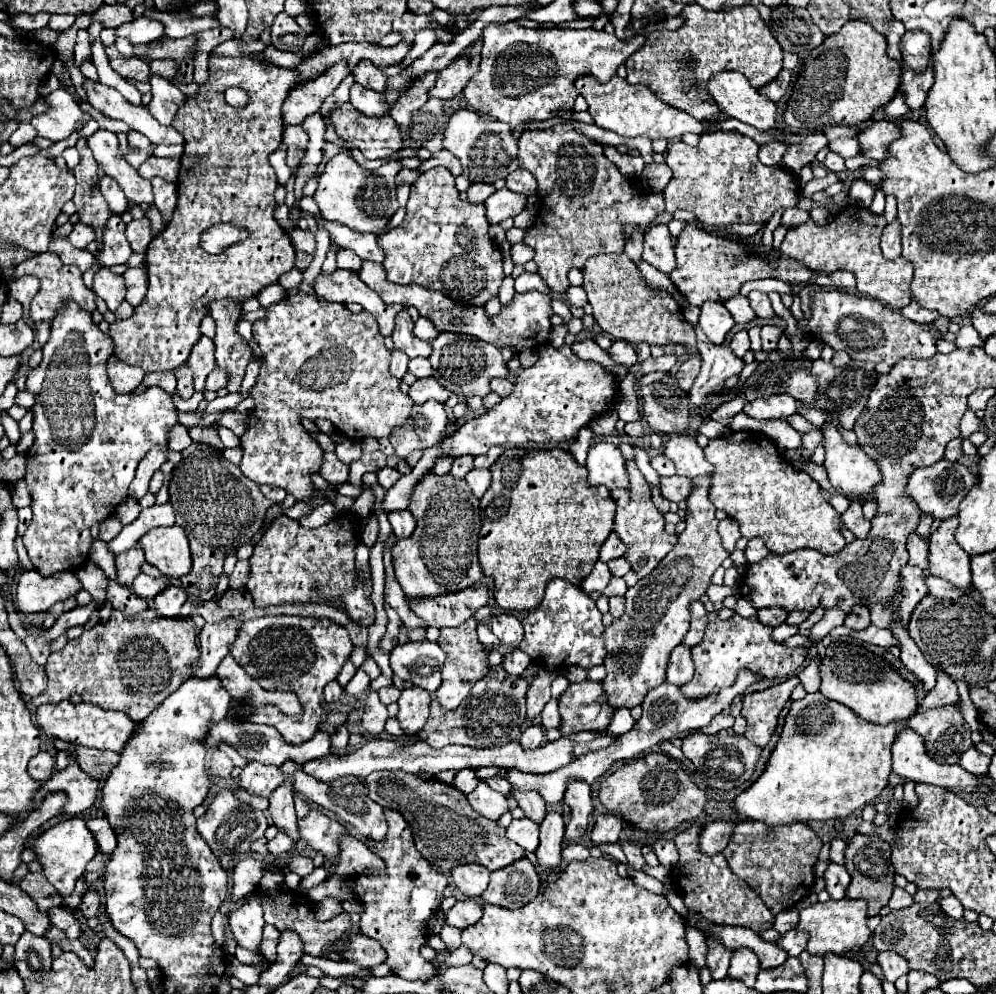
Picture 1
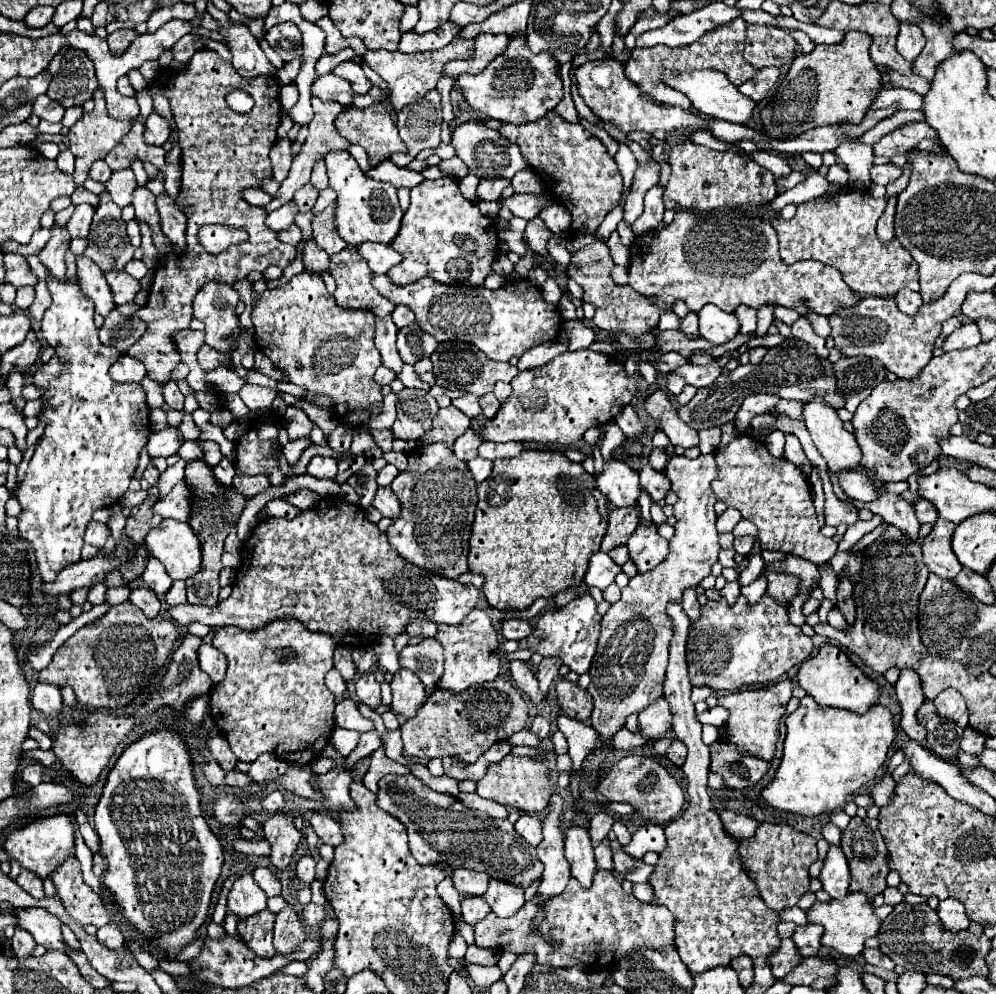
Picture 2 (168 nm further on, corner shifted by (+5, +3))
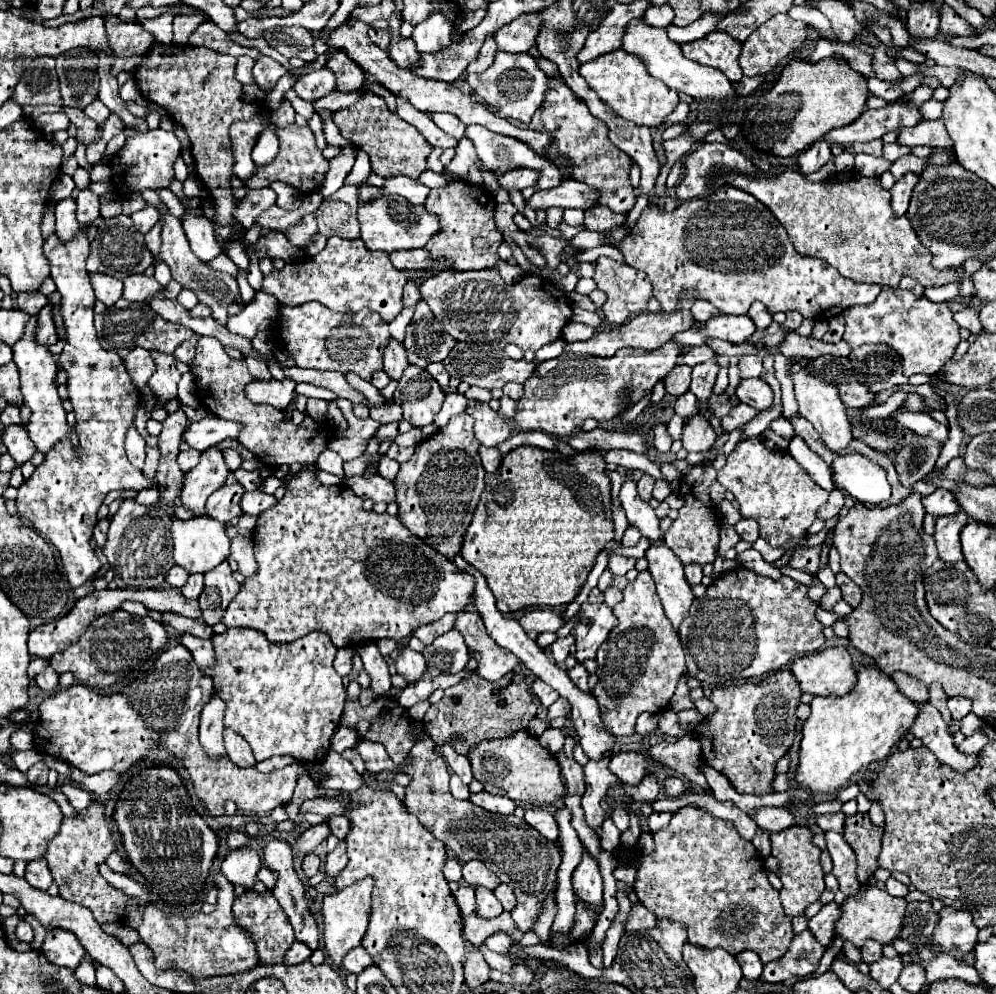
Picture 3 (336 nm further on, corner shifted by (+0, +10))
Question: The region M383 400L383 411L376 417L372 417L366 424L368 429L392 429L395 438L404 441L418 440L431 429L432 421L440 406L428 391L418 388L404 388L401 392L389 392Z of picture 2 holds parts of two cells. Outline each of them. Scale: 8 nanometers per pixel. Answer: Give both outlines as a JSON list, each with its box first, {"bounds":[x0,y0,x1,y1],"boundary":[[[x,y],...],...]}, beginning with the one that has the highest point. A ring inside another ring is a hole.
[{"bounds":[392,388,440,441],"boundary":[[[404,388],[397,393],[397,418],[392,434],[404,441],[418,440],[431,429],[432,421],[440,406],[428,391]]]},{"bounds":[366,392,397,430],"boundary":[[[389,392],[383,398],[383,411],[378,416],[372,417],[366,423],[368,429],[390,430],[393,427],[393,423],[397,418],[397,393]]]}]

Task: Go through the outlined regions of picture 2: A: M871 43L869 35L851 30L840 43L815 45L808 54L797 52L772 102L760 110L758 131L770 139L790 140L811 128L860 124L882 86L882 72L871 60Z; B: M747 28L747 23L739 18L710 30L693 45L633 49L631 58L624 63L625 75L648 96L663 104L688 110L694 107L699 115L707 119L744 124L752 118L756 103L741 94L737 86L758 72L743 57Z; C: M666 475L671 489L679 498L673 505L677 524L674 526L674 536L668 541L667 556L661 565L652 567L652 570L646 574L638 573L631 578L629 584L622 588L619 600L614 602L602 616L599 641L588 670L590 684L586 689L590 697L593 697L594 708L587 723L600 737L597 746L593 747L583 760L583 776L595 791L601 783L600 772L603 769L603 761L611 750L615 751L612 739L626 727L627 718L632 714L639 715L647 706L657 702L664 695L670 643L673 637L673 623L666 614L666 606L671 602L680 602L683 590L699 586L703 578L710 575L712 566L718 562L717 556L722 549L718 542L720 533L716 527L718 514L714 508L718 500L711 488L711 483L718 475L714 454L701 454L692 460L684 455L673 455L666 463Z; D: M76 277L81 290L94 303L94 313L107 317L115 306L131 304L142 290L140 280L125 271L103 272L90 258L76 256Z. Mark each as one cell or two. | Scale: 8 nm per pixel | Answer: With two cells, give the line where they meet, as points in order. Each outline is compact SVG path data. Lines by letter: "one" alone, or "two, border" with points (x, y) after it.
A: one
B: two, border (736, 86), (716, 69), (684, 72), (665, 69), (660, 79), (680, 92), (692, 106)
C: one
D: two, border (104, 272), (105, 281), (110, 287), (113, 301), (116, 305)

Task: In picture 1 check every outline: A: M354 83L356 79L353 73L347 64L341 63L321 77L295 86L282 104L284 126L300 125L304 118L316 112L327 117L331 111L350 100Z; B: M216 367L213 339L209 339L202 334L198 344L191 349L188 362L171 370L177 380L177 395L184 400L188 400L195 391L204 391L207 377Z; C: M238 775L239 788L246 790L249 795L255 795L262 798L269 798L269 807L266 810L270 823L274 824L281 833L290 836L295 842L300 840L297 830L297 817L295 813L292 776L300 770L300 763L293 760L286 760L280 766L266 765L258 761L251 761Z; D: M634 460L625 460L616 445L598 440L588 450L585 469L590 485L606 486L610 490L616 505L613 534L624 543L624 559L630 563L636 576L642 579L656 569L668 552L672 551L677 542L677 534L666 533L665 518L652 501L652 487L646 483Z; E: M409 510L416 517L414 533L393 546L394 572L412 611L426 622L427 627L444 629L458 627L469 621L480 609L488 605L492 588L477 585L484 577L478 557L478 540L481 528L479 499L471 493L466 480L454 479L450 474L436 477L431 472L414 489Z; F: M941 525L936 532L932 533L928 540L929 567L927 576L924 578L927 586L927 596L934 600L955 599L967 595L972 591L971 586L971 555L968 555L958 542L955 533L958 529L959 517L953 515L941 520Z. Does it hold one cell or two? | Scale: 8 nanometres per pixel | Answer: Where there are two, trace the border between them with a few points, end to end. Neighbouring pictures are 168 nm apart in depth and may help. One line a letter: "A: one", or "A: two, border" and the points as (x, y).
A: two, border (350, 71), (321, 102), (319, 111)
B: two, border (186, 364), (192, 372), (193, 388), (195, 390)
C: two, border (279, 766), (282, 781), (269, 795), (269, 798)
D: two, border (625, 460), (624, 468), (628, 484), (625, 487), (616, 487), (610, 490)
E: two, border (476, 584), (456, 592), (428, 599), (408, 600)
F: two, border (928, 574), (947, 580), (955, 588), (968, 589), (970, 591)

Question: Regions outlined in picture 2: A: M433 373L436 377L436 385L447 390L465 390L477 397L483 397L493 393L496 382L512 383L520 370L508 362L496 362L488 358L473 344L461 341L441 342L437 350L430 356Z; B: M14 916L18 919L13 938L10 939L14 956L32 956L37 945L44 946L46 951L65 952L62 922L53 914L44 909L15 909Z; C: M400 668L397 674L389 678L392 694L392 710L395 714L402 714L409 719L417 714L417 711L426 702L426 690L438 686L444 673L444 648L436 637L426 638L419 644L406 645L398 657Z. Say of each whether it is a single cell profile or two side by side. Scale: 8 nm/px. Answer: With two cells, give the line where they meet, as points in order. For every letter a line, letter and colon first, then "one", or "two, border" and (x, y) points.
A: one
B: two, border (17, 926), (23, 927), (38, 944)
C: two, border (401, 667), (414, 671), (426, 689)

